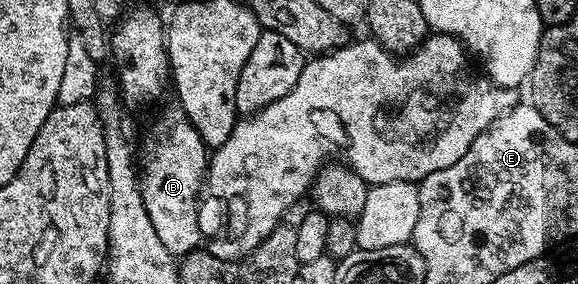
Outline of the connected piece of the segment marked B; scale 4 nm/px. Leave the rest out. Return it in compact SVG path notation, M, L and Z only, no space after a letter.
M172 104L155 123L147 130L147 159L141 162L141 189L145 212L149 212L149 220L153 220L153 228L157 228L157 236L165 248L176 256L186 256L198 251L199 244L199 193L205 190L205 179L209 174L209 148L201 140L201 136L193 128L191 121L182 106Z

